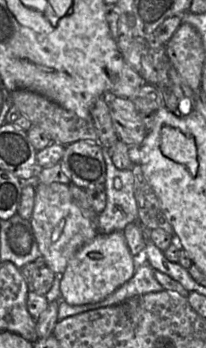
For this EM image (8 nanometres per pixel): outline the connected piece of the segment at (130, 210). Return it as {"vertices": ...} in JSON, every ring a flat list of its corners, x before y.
{"vertices":[[102,147,106,163,106,207,98,214,95,226,97,232,109,234,123,231,133,222,139,222,137,203,134,195,134,175,131,169,118,169,108,148]]}

